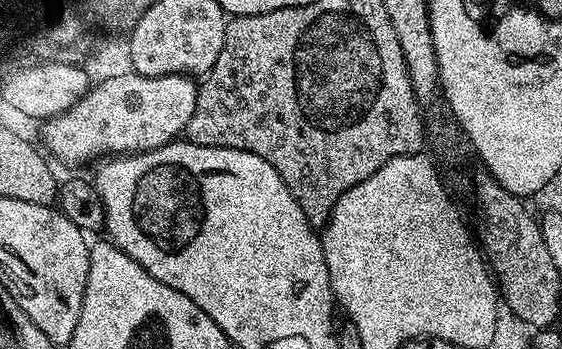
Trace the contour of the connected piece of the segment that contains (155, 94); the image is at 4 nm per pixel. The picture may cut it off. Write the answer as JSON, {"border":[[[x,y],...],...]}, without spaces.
{"border":[[[129,72],[107,79],[105,82],[96,82],[66,113],[48,118],[46,125],[49,126],[45,129],[45,137],[49,140],[49,149],[55,156],[62,157],[65,161],[89,157],[92,153],[105,153],[101,155],[148,153],[150,149],[158,149],[178,140],[188,130],[189,120],[195,111],[198,90],[198,82],[184,73],[144,77]]]}

